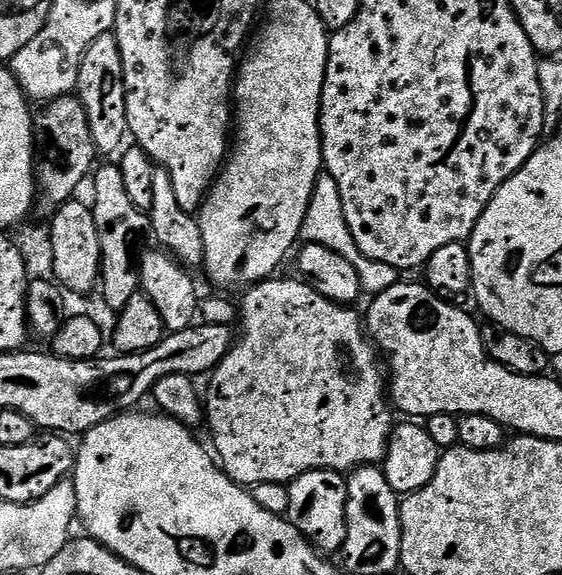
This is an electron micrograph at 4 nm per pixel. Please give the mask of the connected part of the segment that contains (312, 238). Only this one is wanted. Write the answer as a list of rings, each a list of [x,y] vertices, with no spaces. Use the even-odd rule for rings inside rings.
[[[328,174],[318,177],[312,194],[312,202],[308,206],[308,214],[302,223],[301,239],[308,244],[328,246],[328,250],[336,250],[336,254],[348,258],[348,262],[352,262],[352,266],[356,266],[356,274],[360,274],[363,293],[377,294],[399,283],[399,269],[388,266],[384,262],[369,260],[356,246],[356,242],[352,238],[352,230],[344,218],[344,202],[340,198],[340,186],[336,186],[336,182]]]

